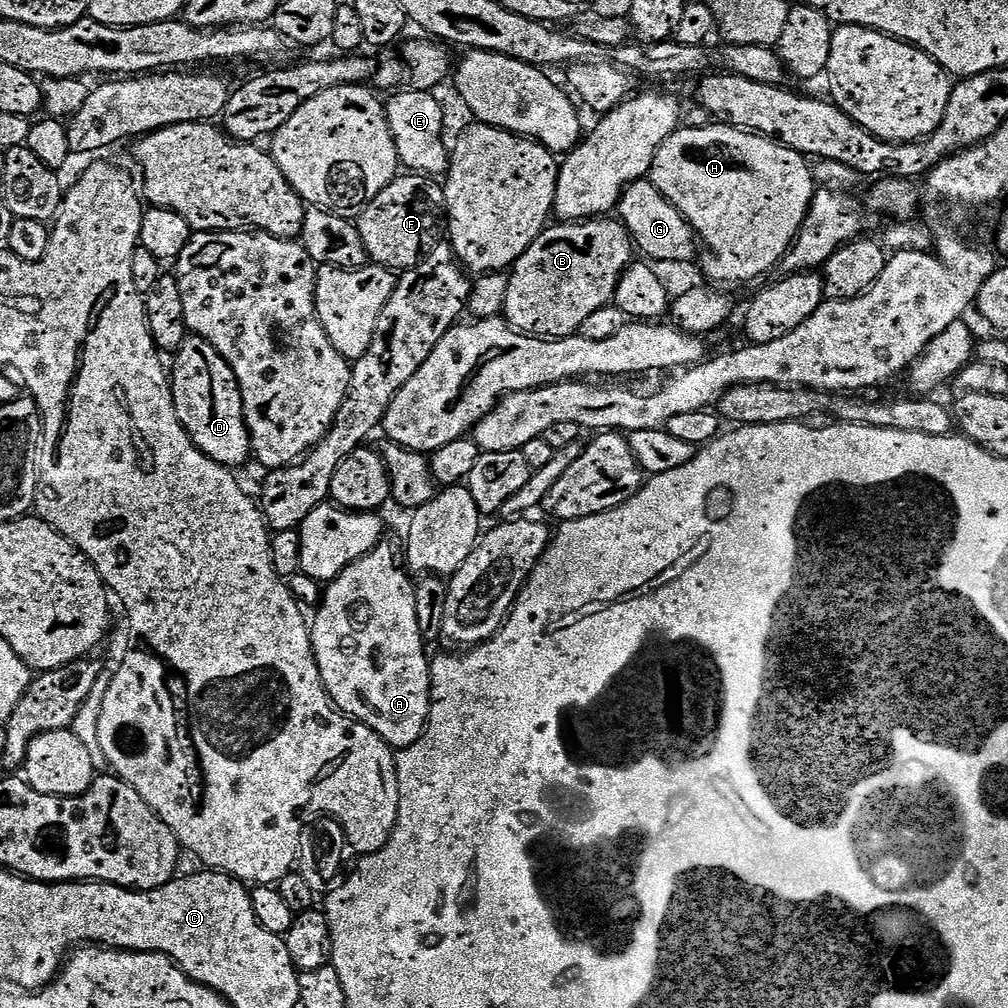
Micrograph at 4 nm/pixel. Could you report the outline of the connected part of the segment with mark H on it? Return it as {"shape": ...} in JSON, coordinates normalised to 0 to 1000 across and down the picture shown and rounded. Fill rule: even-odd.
{"shape":[[[717,121],[702,122],[706,123],[700,124],[699,127],[682,127],[682,125],[676,125],[668,131],[665,137],[661,137],[661,141],[657,141],[657,145],[647,162],[645,178],[647,184],[682,216],[688,230],[692,235],[693,241],[697,245],[699,242],[706,249],[706,254],[702,254],[698,258],[698,270],[706,277],[703,279],[713,280],[715,283],[738,282],[741,278],[750,278],[753,274],[760,273],[765,266],[769,267],[774,259],[778,257],[782,247],[785,246],[786,239],[789,238],[792,228],[798,219],[798,213],[802,211],[802,206],[806,202],[808,171],[799,156],[795,155],[793,151],[789,151],[787,147],[781,147],[779,143],[771,143],[769,139],[763,139],[760,135],[755,135],[748,131],[739,131],[737,127],[728,127],[725,123]]]}

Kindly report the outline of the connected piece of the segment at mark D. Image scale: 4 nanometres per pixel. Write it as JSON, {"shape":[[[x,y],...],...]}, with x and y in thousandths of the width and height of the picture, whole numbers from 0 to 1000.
{"shape":[[[188,332],[179,346],[173,349],[175,362],[169,365],[169,380],[171,383],[171,398],[175,404],[177,415],[186,427],[187,434],[212,458],[223,461],[231,466],[237,465],[237,460],[242,460],[251,451],[250,432],[246,430],[246,421],[242,417],[242,396],[238,390],[238,380],[234,378],[232,367],[212,347],[208,339],[198,333]]]}

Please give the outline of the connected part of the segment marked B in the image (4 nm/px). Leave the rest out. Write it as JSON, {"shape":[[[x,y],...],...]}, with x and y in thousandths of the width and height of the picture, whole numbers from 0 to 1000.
{"shape":[[[614,217],[549,221],[530,236],[522,252],[508,263],[499,316],[507,325],[524,333],[572,332],[578,326],[575,324],[610,295],[616,272],[628,261],[627,250],[627,233]]]}

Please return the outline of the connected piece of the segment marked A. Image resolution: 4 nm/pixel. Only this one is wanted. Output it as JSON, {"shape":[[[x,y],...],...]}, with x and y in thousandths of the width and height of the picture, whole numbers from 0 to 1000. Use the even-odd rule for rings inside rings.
{"shape":[[[379,538],[327,576],[313,604],[313,616],[309,616],[308,626],[310,644],[325,691],[342,710],[367,720],[390,743],[396,744],[415,736],[425,719],[429,703],[429,661],[415,619],[412,601],[414,580],[399,559],[398,545],[385,539]]]}

